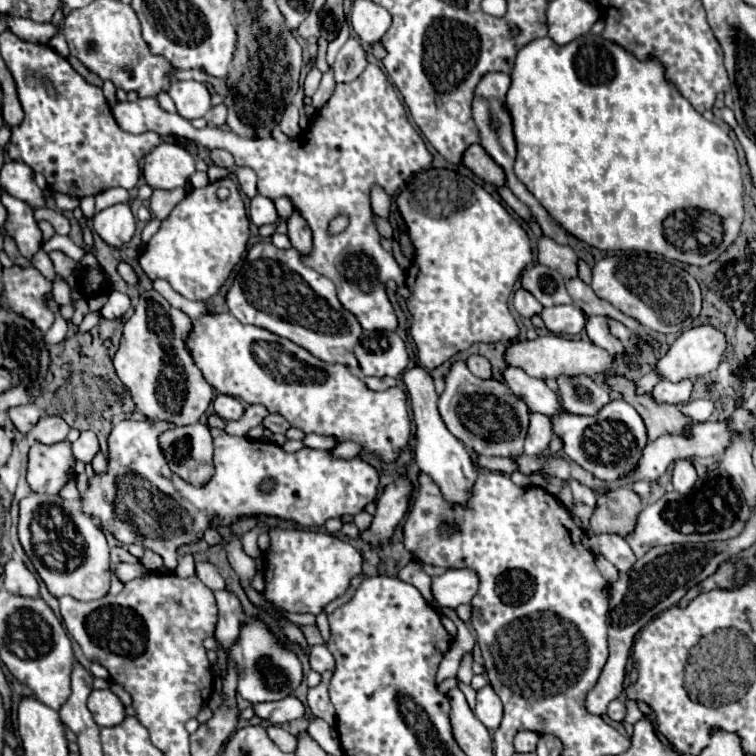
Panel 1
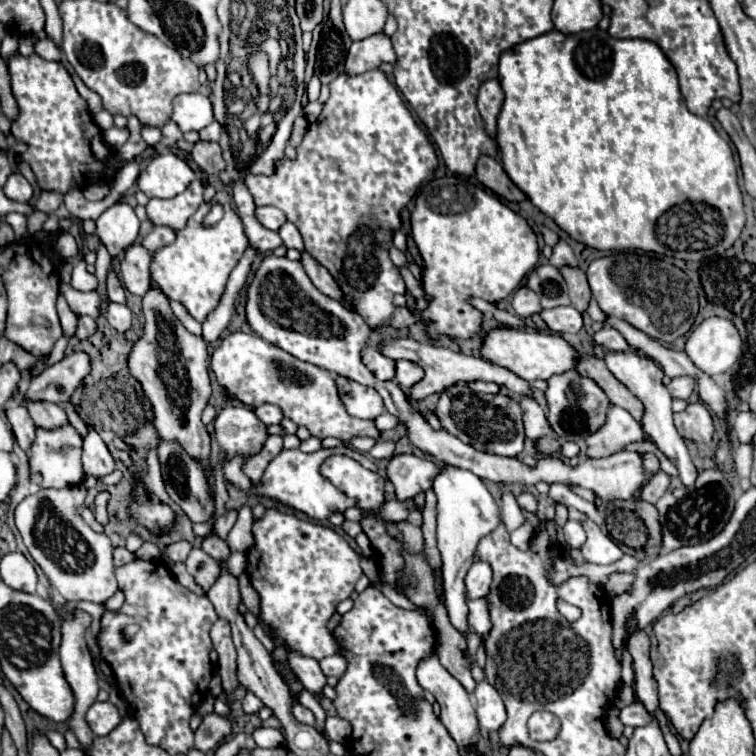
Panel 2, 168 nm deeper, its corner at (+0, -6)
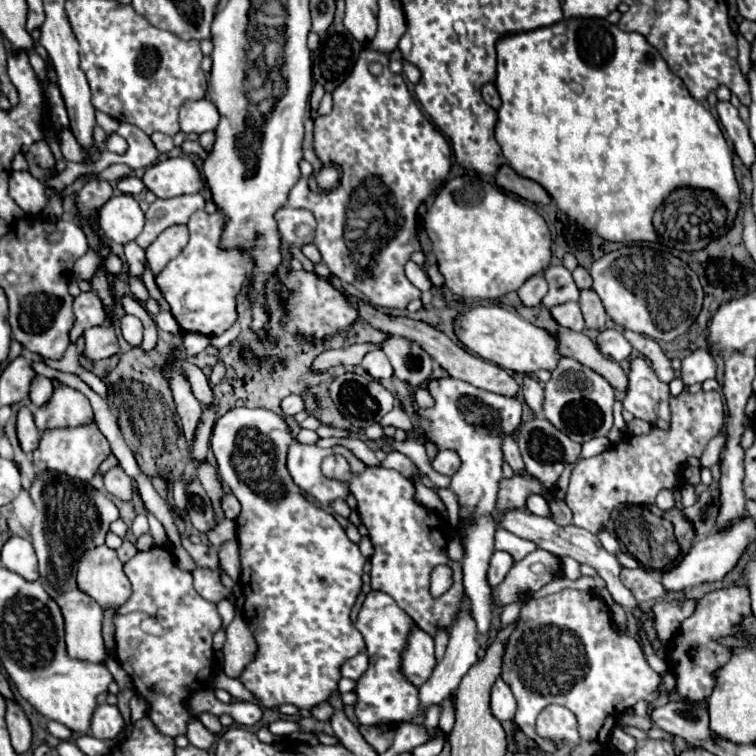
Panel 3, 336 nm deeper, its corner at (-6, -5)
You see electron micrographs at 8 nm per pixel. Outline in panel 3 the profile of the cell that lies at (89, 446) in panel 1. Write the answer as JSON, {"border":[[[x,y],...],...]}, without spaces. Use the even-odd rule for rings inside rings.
{"border":[[[114,467],[104,475],[104,487],[112,497],[120,501],[132,501],[134,495],[132,479],[122,471],[122,467]]]}

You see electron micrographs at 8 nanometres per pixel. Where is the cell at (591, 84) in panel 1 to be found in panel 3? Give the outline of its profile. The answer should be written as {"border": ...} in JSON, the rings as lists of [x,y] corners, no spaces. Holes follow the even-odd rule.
{"border":[[[584,17],[570,19],[570,21],[562,19],[548,27],[538,27],[538,29],[522,31],[522,33],[508,33],[498,39],[496,51],[498,51],[498,67],[496,67],[494,85],[502,97],[502,105],[498,109],[498,121],[496,121],[496,141],[500,143],[508,165],[522,177],[528,177],[540,183],[550,193],[550,197],[556,201],[558,209],[564,211],[570,219],[578,221],[588,231],[598,233],[606,241],[658,241],[658,235],[652,225],[654,211],[674,189],[696,187],[698,189],[698,209],[694,211],[696,217],[692,215],[690,237],[686,241],[680,241],[676,247],[680,247],[682,251],[704,249],[710,241],[722,237],[732,227],[732,221],[740,207],[740,187],[736,183],[734,169],[732,169],[732,155],[718,127],[718,121],[702,103],[698,103],[688,93],[684,83],[668,69],[660,53],[652,45],[648,45],[648,41],[640,33],[620,31],[616,25],[612,25],[606,19],[584,19]]]}

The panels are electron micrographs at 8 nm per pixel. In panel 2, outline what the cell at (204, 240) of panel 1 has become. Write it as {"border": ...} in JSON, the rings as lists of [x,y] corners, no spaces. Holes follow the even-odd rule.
{"border":[[[224,190],[224,216],[214,226],[204,226],[204,218],[210,212],[210,206],[218,202],[218,196],[212,202],[202,202],[200,208],[190,216],[186,222],[186,228],[176,232],[174,244],[166,244],[158,248],[158,252],[152,254],[150,274],[152,280],[160,286],[160,290],[180,304],[186,306],[186,310],[202,322],[208,312],[212,312],[224,292],[226,280],[232,272],[232,268],[238,264],[240,256],[244,254],[248,240],[242,228],[242,220],[230,206],[230,194]]]}

